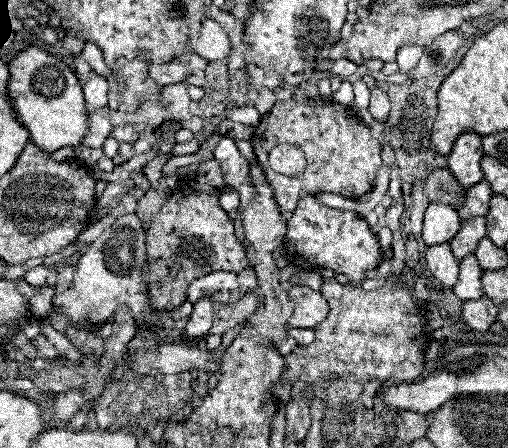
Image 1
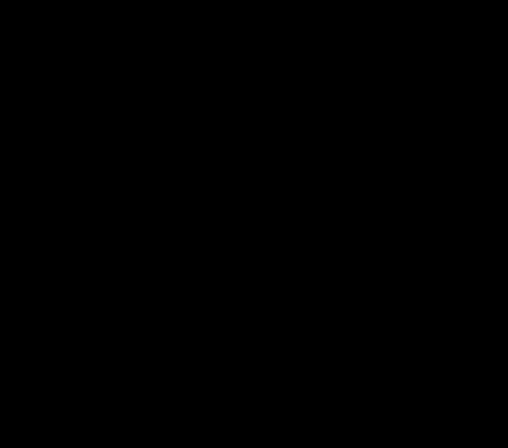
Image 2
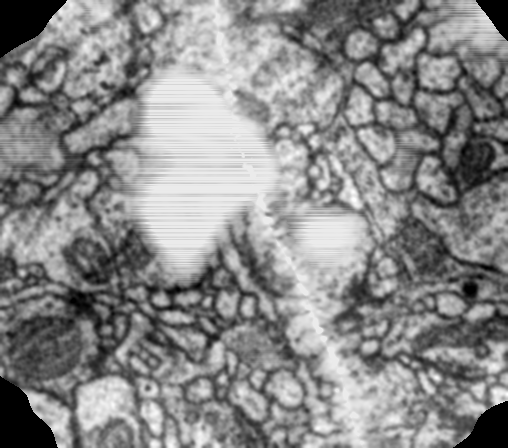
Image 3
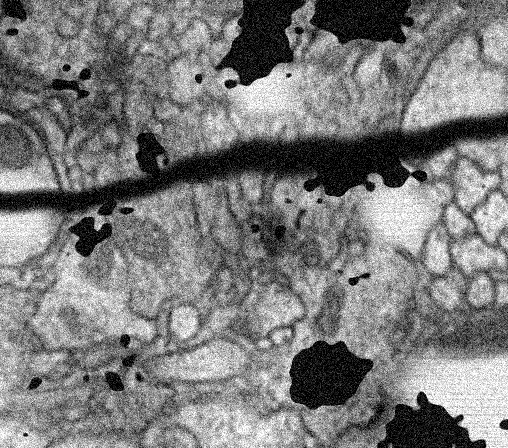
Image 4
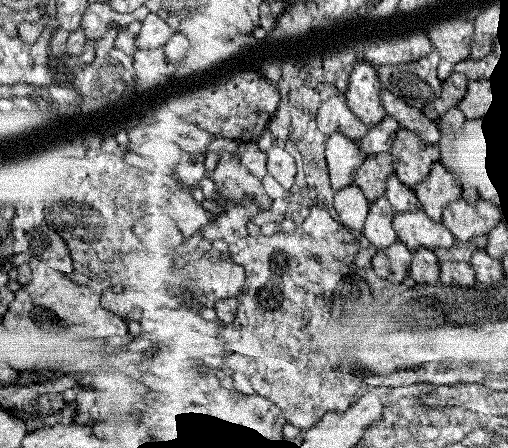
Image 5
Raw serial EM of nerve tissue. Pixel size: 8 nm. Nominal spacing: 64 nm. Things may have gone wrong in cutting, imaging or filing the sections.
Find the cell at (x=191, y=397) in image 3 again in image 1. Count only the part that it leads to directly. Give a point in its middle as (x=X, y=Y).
(x=182, y=67)

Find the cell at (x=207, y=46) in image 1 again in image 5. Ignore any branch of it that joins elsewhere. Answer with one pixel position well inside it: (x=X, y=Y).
(x=151, y=69)

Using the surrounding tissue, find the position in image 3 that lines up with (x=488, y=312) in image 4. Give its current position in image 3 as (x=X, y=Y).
(x=380, y=10)

